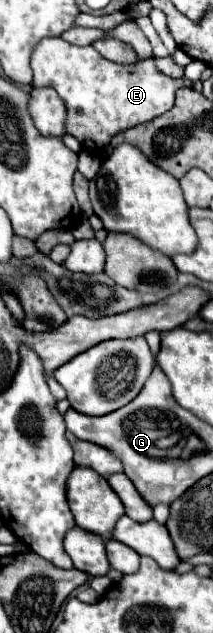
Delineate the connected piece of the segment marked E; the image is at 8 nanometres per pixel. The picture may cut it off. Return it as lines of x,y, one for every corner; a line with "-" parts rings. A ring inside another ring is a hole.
60,37
42,39
30,59
34,87
52,87
66,107
66,133
80,139
88,151
100,151
110,139
130,127
148,123
174,107
174,93
192,81
170,79
154,67
154,59
140,63
112,63
96,53
94,47
76,47

